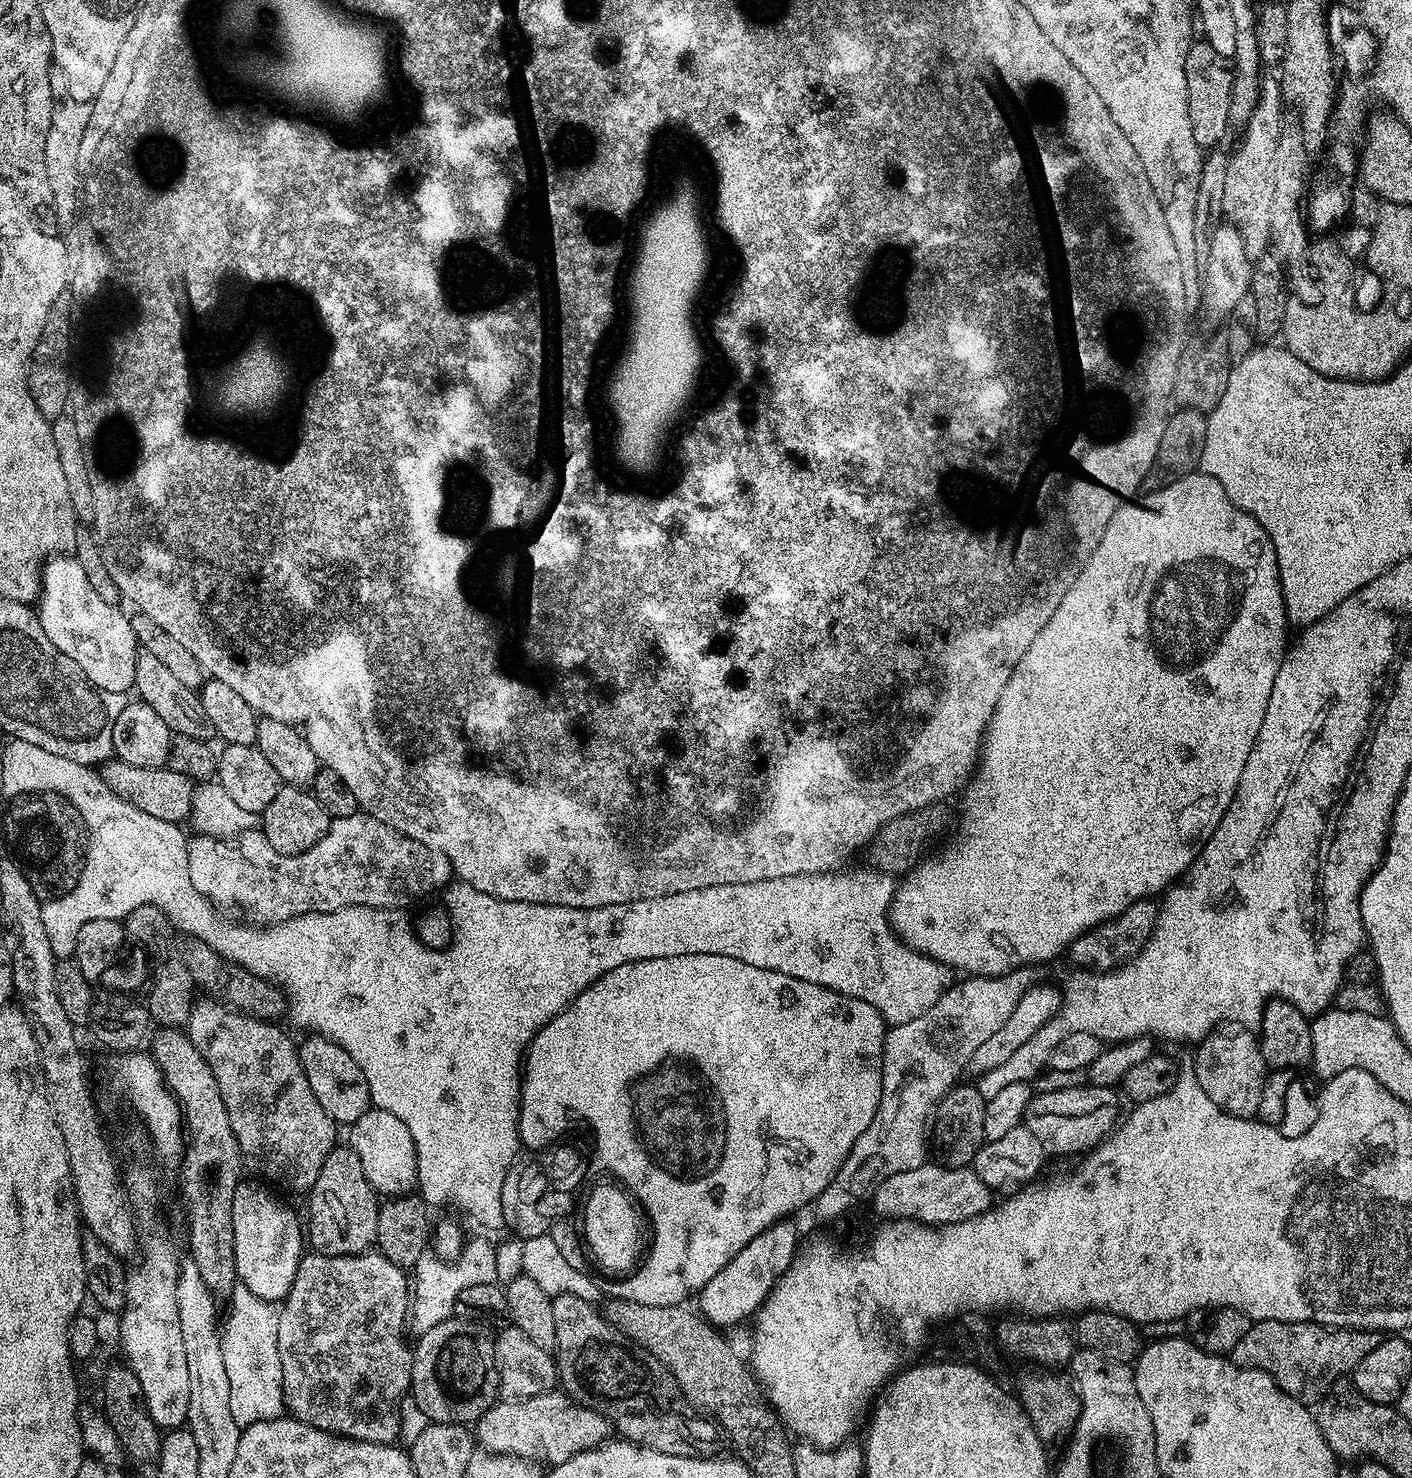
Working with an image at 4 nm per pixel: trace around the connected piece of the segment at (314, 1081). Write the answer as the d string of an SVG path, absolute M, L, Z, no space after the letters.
M308 1038L304 1045L299 1045L298 1057L304 1067L304 1077L310 1084L314 1098L318 1098L318 1106L326 1110L326 1114L337 1125L351 1126L362 1114L370 1110L370 1097L360 1067L344 1053L337 1044L321 1042L316 1038Z

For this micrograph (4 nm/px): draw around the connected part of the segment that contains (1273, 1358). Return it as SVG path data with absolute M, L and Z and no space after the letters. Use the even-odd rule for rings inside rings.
M1258 1320L1253 1323L1246 1338L1242 1338L1238 1346L1234 1346L1230 1359L1240 1368L1256 1368L1259 1372L1266 1373L1271 1376L1277 1388L1299 1397L1300 1391L1323 1372L1351 1373L1362 1362L1362 1358L1366 1358L1366 1354L1370 1354L1370 1350L1374 1350L1374 1346L1378 1346L1380 1342L1381 1337L1372 1330L1333 1328L1307 1322Z

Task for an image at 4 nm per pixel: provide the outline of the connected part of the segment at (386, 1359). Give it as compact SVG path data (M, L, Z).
M394 1314L384 1326L350 1330L350 1342L334 1342L334 1350L286 1350L278 1354L285 1409L323 1432L395 1445L404 1428L396 1407L409 1403L412 1380L412 1348L404 1341L404 1334L405 1317Z

